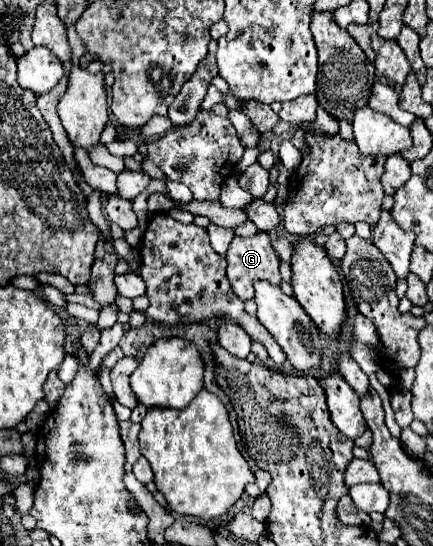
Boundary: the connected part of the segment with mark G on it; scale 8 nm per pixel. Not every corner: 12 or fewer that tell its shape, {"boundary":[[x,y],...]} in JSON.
{"boundary":[[266,232],[236,236],[226,252],[228,280],[240,300],[254,282],[282,284],[280,258]]}

